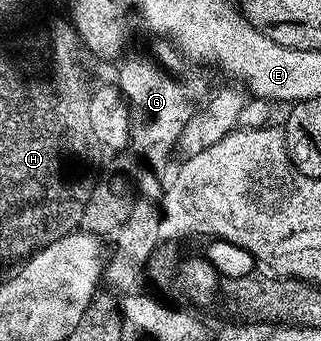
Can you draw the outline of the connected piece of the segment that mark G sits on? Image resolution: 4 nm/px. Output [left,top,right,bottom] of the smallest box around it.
[104,56,185,295]

